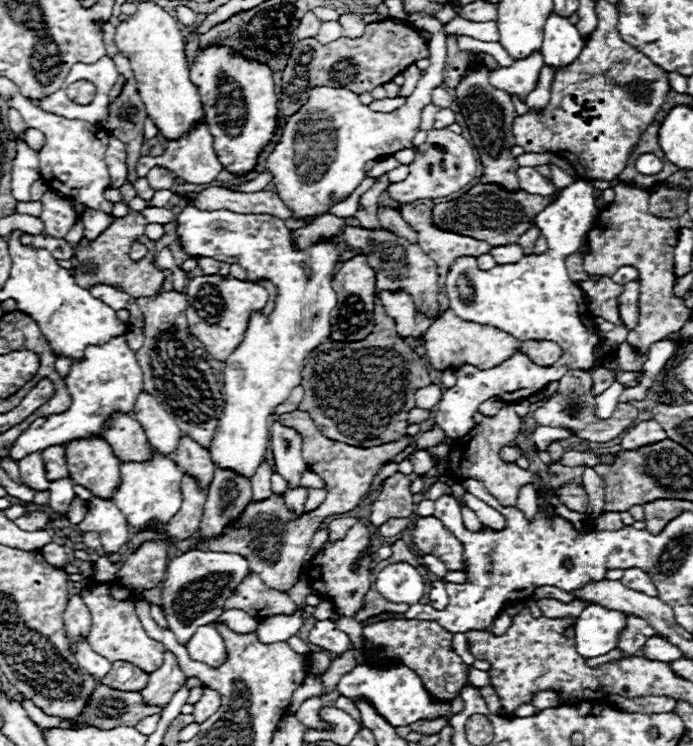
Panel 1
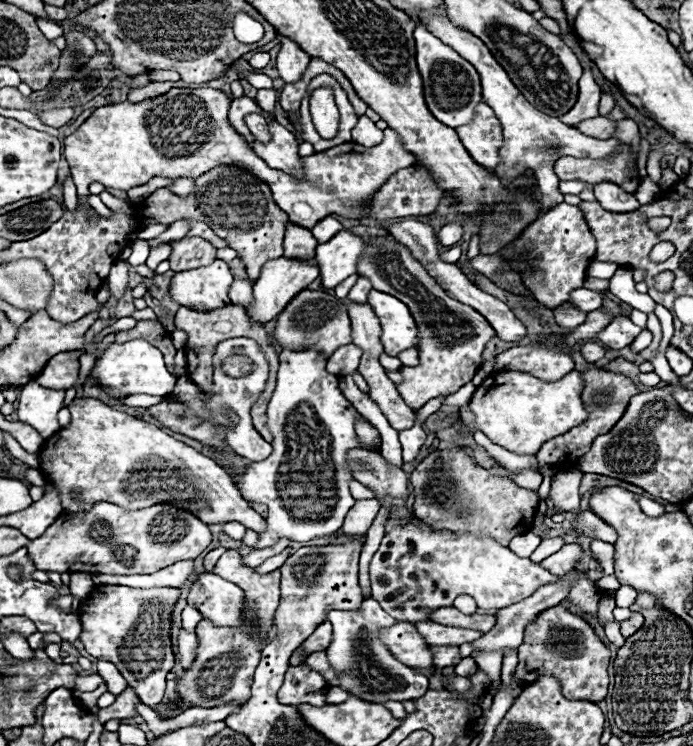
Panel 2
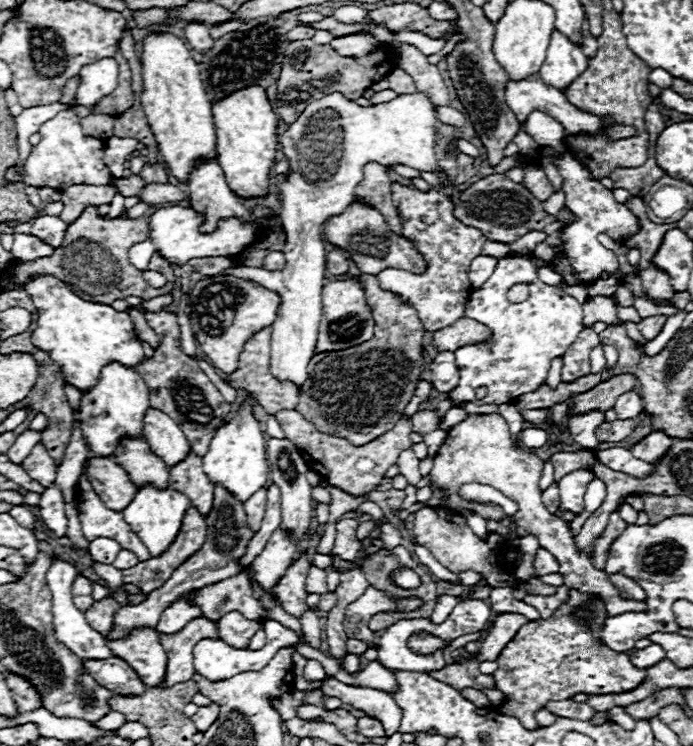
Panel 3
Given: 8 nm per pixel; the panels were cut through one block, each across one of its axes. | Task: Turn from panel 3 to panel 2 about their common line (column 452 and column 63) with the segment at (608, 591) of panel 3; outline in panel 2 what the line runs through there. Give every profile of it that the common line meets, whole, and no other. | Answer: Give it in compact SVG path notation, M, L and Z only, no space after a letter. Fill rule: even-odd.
M82 398L68 406L72 420L68 426L60 428L52 440L46 440L40 448L40 472L48 484L60 490L62 508L68 512L86 512L96 502L112 502L120 508L148 508L152 504L170 504L192 512L204 524L224 524L240 522L242 526L264 532L264 518L256 514L248 502L242 498L230 476L210 458L196 452L194 448L182 444L180 440L168 436L154 424L146 424L134 416L112 410L94 398ZM72 490L80 490L82 498L74 502L70 498Z

